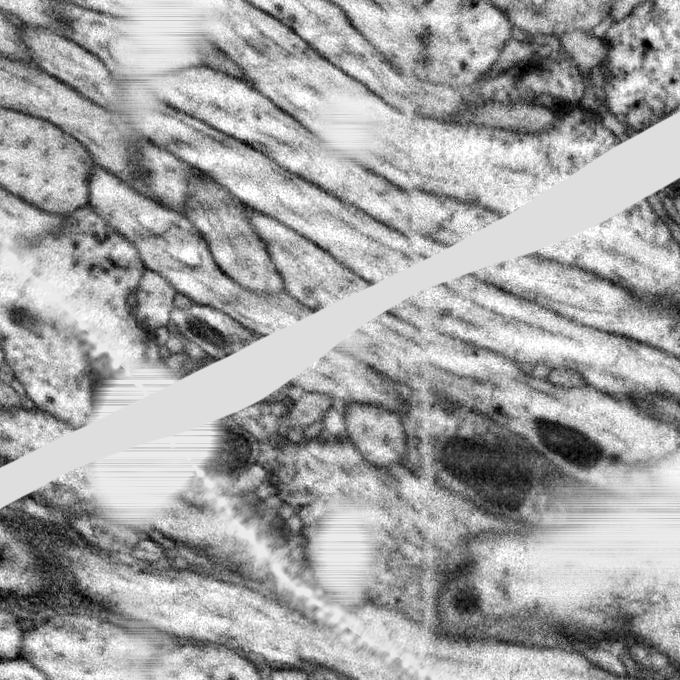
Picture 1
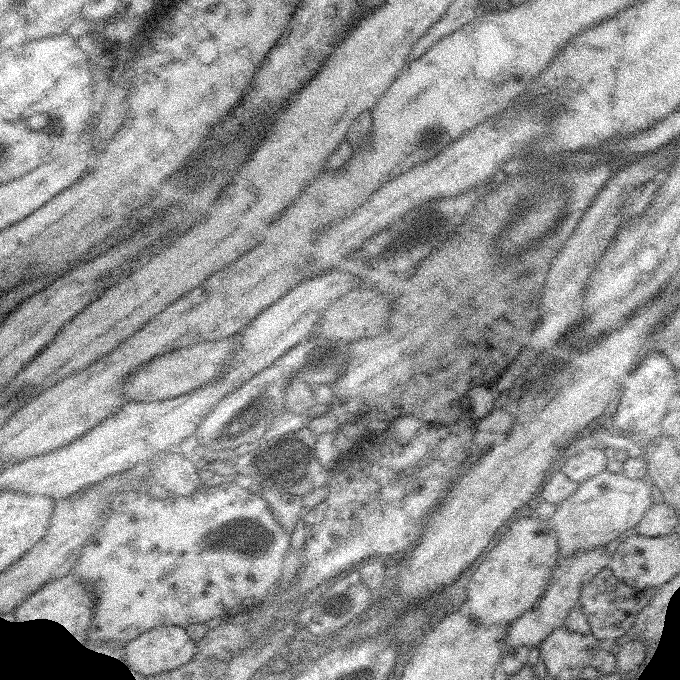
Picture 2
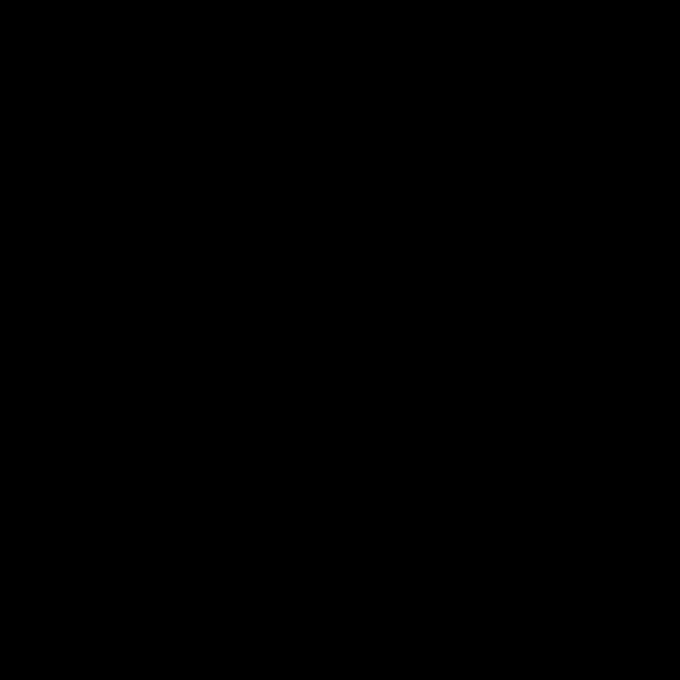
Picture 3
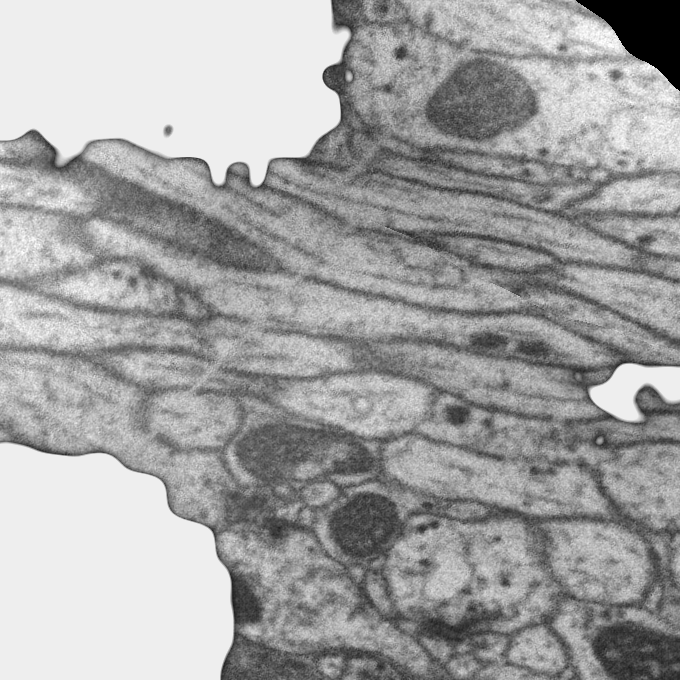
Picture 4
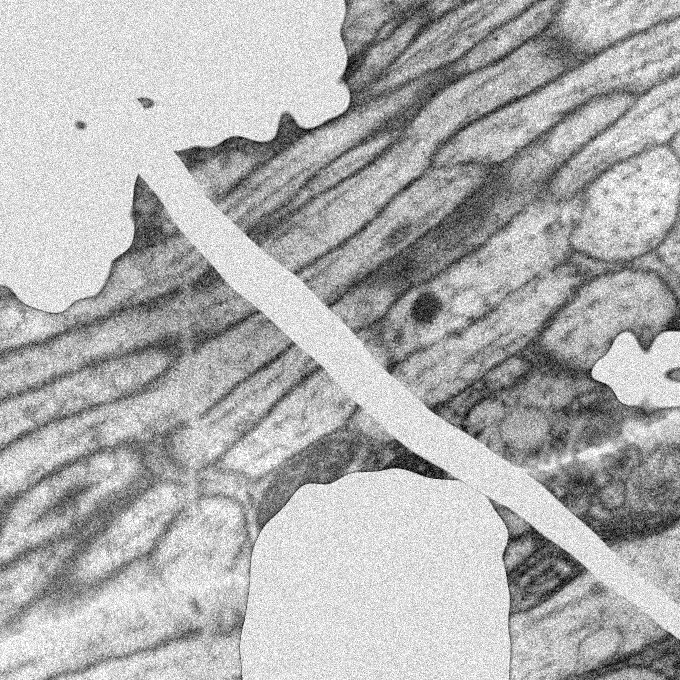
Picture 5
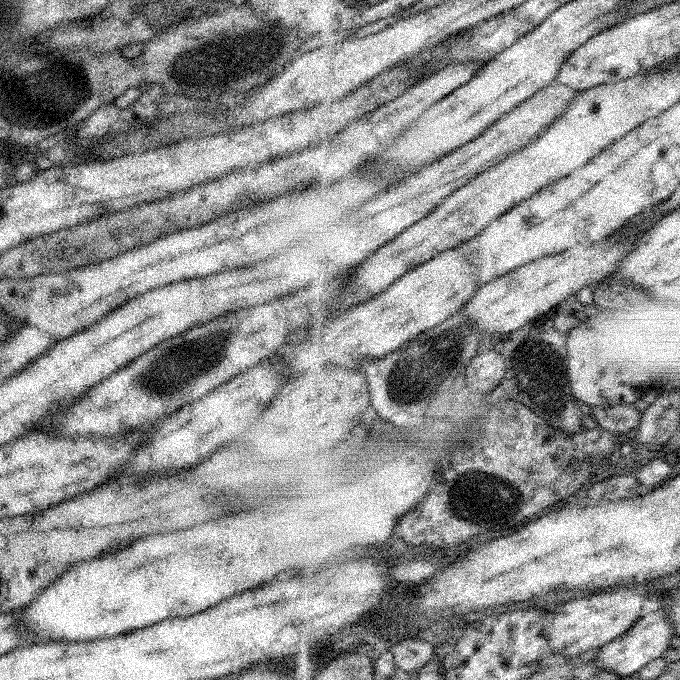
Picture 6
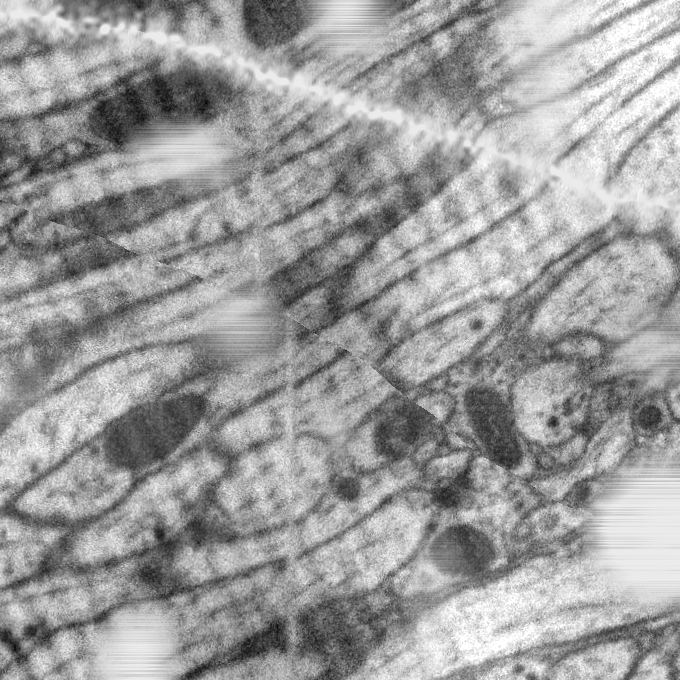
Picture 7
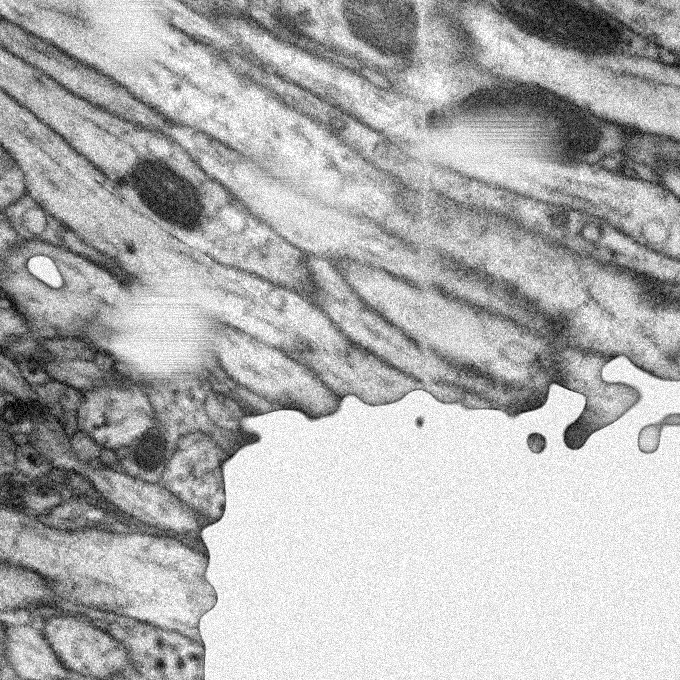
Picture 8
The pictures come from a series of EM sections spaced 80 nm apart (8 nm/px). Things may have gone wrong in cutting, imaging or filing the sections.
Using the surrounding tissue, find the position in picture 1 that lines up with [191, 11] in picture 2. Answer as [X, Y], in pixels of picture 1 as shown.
[582, 138]

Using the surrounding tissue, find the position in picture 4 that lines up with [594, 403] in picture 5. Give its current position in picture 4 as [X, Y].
[518, 599]

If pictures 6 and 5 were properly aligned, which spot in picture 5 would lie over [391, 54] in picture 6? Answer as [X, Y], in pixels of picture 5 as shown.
[270, 156]

